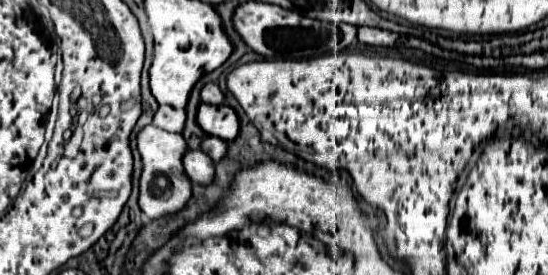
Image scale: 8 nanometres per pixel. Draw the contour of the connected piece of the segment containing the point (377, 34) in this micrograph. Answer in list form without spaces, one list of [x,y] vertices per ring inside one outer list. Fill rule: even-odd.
[[[359,27],[359,41],[367,45],[397,45],[401,41],[399,33],[385,31],[385,29],[375,29],[375,27]]]

